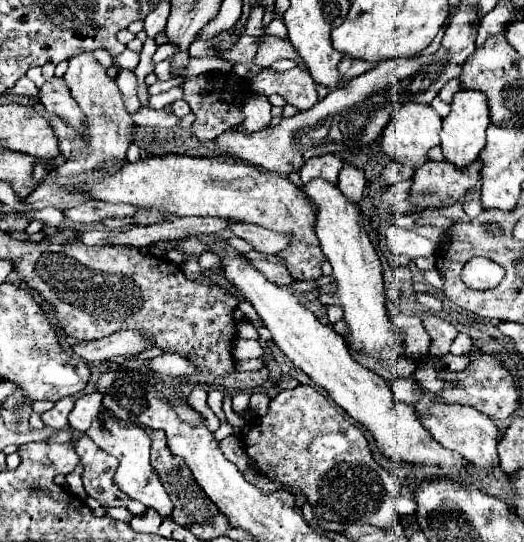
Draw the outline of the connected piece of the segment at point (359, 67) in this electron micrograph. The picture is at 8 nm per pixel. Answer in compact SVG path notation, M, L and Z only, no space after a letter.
M343 58L341 64L339 64L339 70L341 70L341 74L343 74L345 80L351 80L351 78L355 78L355 76L365 74L365 72L371 70L373 66L375 66L373 62L357 62L357 58L355 58L355 60Z

